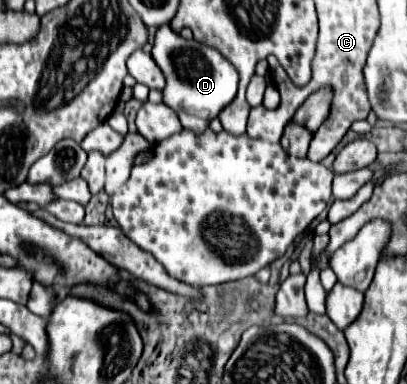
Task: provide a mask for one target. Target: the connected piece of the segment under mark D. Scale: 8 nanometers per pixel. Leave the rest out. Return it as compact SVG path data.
M169 23L157 29L151 55L167 81L163 89L163 103L177 113L181 125L187 129L205 129L209 121L217 117L219 111L225 109L237 95L239 73L229 63L229 59L225 59L217 49L205 43L183 39L169 27Z

